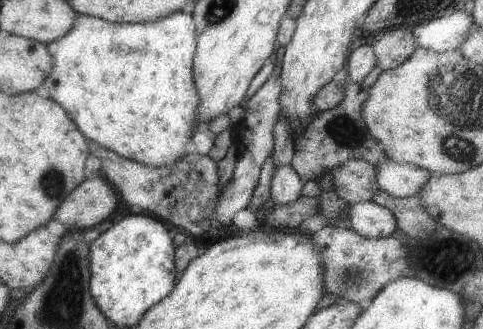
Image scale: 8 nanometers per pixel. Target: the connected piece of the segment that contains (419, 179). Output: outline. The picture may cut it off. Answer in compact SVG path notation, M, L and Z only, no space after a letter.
M387 160L377 166L377 185L381 191L396 198L406 198L418 194L429 182L430 171L411 164L400 164Z

